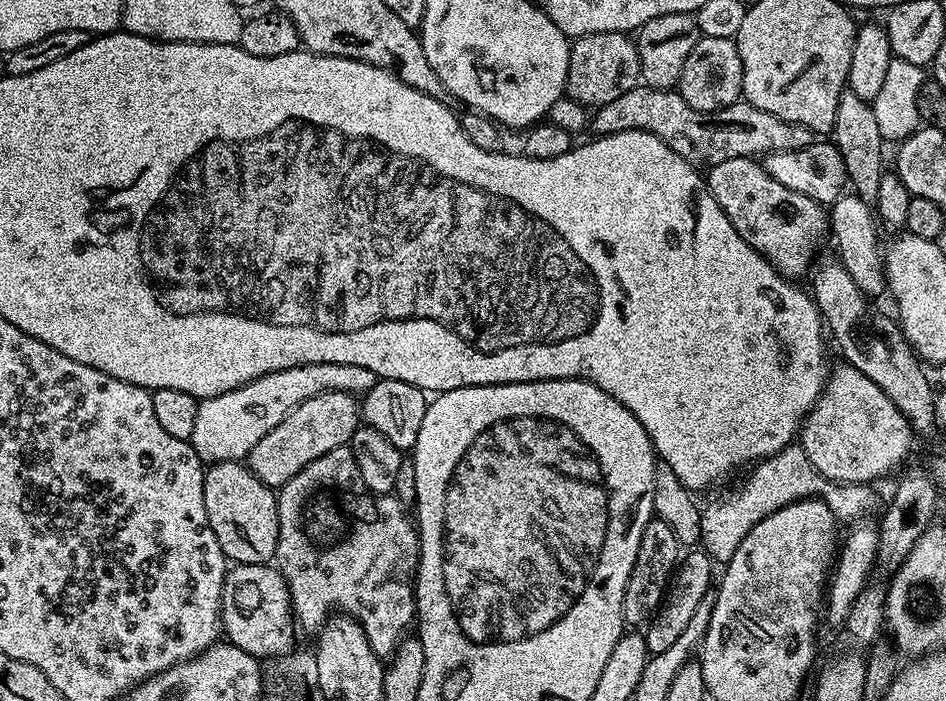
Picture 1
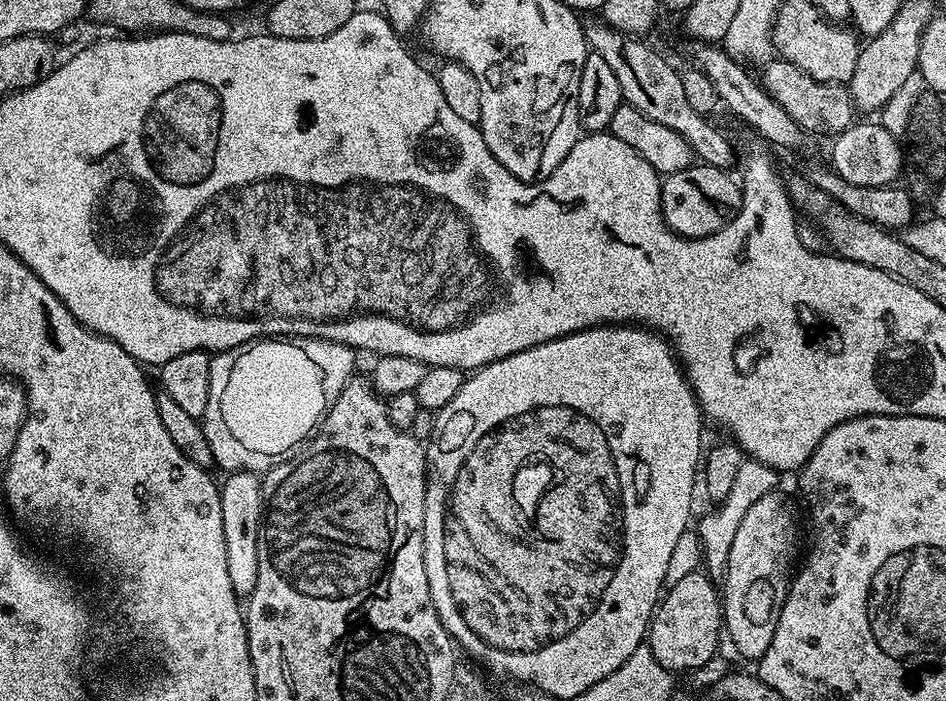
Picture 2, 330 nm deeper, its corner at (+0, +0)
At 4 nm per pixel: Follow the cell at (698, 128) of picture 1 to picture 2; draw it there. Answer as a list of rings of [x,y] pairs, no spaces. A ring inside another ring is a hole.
[[[773,58],[769,64],[763,65],[759,73],[759,83],[768,91],[768,96],[798,122],[800,128],[805,128],[812,135],[821,138],[835,138],[851,128],[857,119],[858,113],[852,105],[852,96],[848,92],[847,84],[835,84],[834,82],[818,82],[818,78],[810,78],[806,70],[798,70],[794,62],[786,62],[779,58]]]

